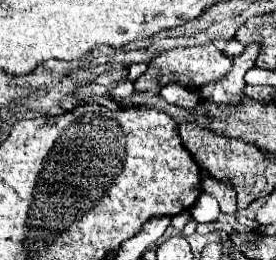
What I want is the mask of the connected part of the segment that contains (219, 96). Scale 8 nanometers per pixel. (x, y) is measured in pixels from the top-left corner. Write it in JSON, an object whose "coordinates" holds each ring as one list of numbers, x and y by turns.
{"coordinates":[[259,43,245,47,240,56,233,58,233,67,227,71,227,77,223,77,223,81,211,81,211,85,203,85,203,89,199,89,199,97,211,99,215,105,237,105,245,97,244,76,247,70,254,67,258,50]]}

